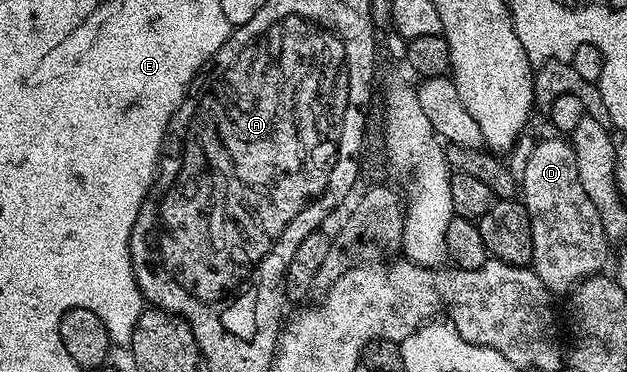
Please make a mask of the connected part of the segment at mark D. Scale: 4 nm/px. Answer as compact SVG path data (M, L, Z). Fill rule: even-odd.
M561 137L553 138L557 139L545 139L527 151L525 155L527 169L519 180L519 195L531 221L531 237L533 238L531 269L537 274L539 281L543 281L543 285L550 293L558 293L557 291L569 293L577 284L598 274L604 268L601 266L609 259L611 240L603 229L599 209L591 205L591 197L587 197L583 185L579 185L579 169L575 161L572 142Z

